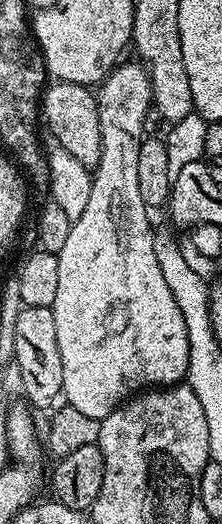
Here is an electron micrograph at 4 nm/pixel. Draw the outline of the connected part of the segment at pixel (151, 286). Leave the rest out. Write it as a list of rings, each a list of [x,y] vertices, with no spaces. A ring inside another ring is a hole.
[[[140,62],[125,63],[118,63],[117,67],[101,81],[96,89],[99,128],[103,138],[101,162],[92,169],[93,185],[91,186],[91,198],[87,201],[87,210],[83,210],[81,217],[73,221],[71,234],[67,234],[67,243],[63,245],[63,250],[59,250],[55,254],[59,262],[59,287],[55,294],[52,310],[55,314],[55,334],[59,338],[59,358],[63,358],[63,400],[65,404],[75,406],[75,410],[99,421],[105,420],[126,400],[142,390],[153,390],[158,386],[172,386],[182,383],[189,371],[187,326],[183,314],[171,294],[171,286],[167,286],[167,281],[163,279],[163,270],[159,270],[159,258],[155,258],[155,246],[153,245],[153,228],[151,223],[149,224],[151,212],[143,202],[143,194],[139,194],[139,146],[146,135],[144,118],[149,108],[153,107],[153,90],[149,81],[149,72],[145,69],[144,64]]]

